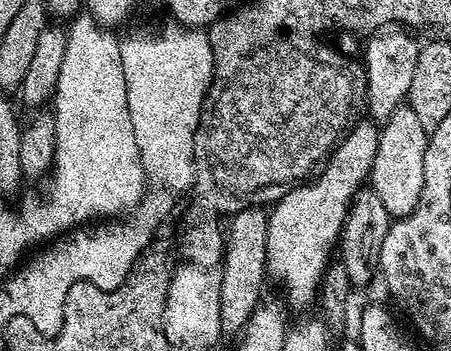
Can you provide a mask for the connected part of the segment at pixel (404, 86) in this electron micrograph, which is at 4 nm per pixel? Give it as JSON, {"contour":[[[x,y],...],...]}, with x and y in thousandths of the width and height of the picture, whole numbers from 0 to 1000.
{"contour":[[[882,66],[858,68],[812,103],[814,137],[805,145],[800,191],[812,217],[816,208],[847,242],[847,248],[816,245],[809,259],[809,316],[834,353],[856,350],[863,333],[871,333],[876,313],[896,302],[900,291],[907,236],[916,231],[916,197],[925,185],[933,131],[931,114],[920,114],[916,103],[920,100],[905,80]]]}

